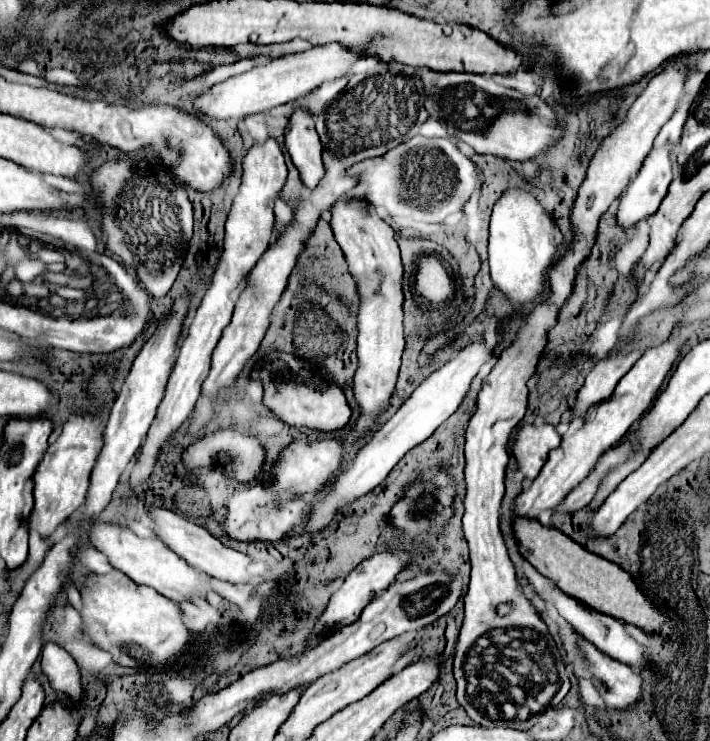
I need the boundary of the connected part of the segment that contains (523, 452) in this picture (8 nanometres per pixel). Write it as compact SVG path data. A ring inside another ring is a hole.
M526 425L518 431L516 443L512 447L518 459L520 471L540 471L548 459L548 453L562 445L562 437L552 425Z

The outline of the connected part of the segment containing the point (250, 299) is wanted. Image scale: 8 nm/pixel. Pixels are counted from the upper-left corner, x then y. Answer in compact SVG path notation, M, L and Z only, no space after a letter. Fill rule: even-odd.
M378 61L372 69L366 73L354 75L346 89L340 93L338 99L334 99L324 113L326 129L328 129L328 143L324 147L324 165L326 165L326 175L322 179L322 185L318 189L310 191L306 199L296 209L294 223L286 227L286 231L280 235L280 239L268 247L268 251L260 257L260 261L254 265L248 277L248 287L240 293L236 301L236 309L232 315L230 325L224 329L222 339L218 341L214 353L212 353L212 369L206 381L202 383L202 393L200 399L196 401L194 413L188 423L188 435L194 439L204 437L206 427L214 417L218 417L222 395L236 385L238 375L242 373L246 361L258 351L258 345L266 333L268 327L268 317L278 303L282 291L286 289L288 275L292 273L296 265L298 253L304 249L304 241L312 233L316 221L320 219L322 211L328 211L332 203L338 201L344 193L352 191L358 185L358 179L354 175L348 175L348 169L364 161L366 157L378 157L394 149L398 143L412 139L418 135L420 125L430 117L424 101L426 101L426 91L424 83L418 81L414 75L404 75L404 73L392 73L390 63Z

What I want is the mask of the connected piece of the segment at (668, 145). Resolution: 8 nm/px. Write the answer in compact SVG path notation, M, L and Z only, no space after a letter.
M678 108L677 113L674 112L670 120L663 125L656 138L664 138L664 140L658 147L652 149L652 153L646 157L646 161L644 161L638 177L620 195L620 205L618 205L618 213L616 213L620 227L630 227L630 225L638 223L640 219L646 219L652 213L656 213L656 209L658 209L660 201L664 199L664 195L668 193L668 187L670 187L672 177L674 177L672 175L672 165L674 165L672 149L674 149L674 145L681 139L688 114L688 109L686 111L686 109L679 110Z

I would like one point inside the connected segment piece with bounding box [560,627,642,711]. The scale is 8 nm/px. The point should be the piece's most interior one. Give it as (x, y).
(621, 688)

